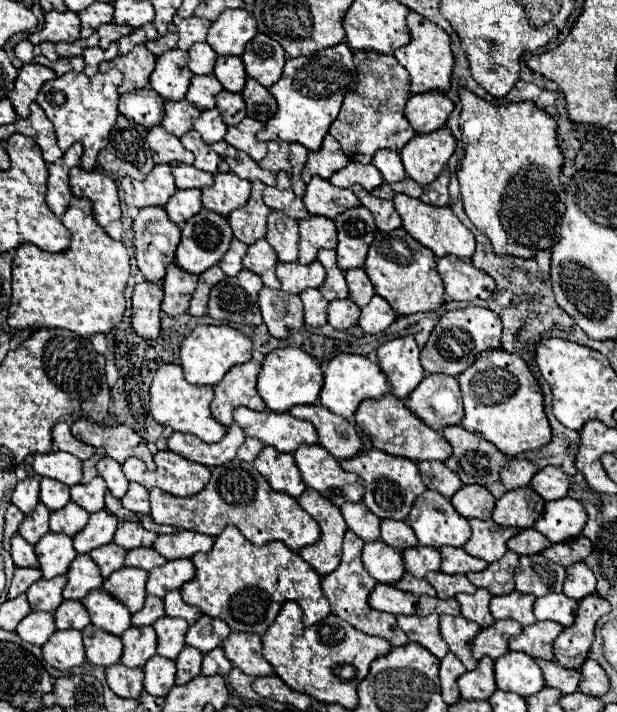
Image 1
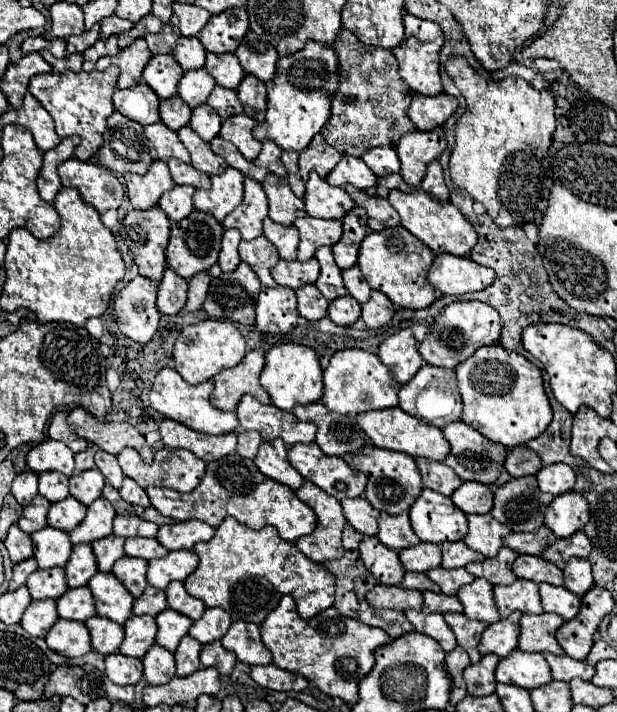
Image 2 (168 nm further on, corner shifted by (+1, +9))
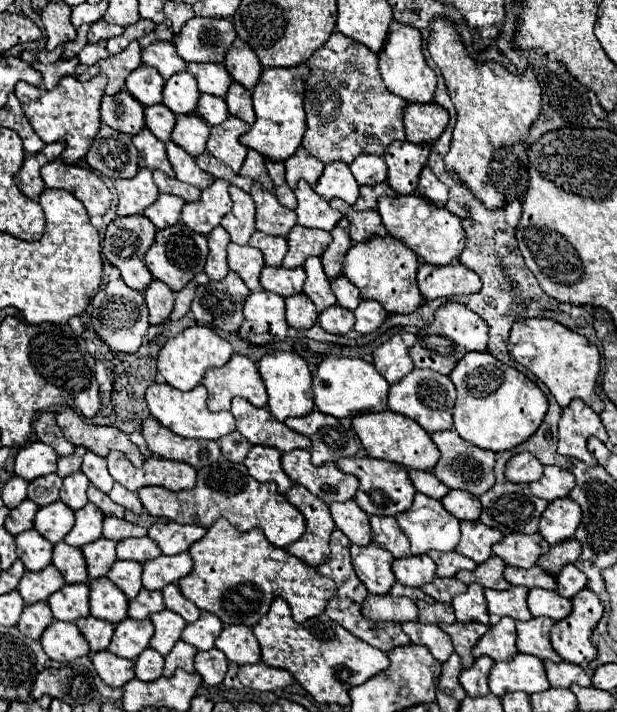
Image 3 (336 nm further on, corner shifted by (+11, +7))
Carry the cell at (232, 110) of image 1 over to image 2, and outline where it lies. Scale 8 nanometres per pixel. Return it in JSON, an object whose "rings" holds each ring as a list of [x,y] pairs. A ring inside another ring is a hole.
{"rings":[[[215,85],[215,89],[211,91],[207,103],[209,103],[223,119],[227,119],[227,117],[231,117],[231,115],[237,115],[237,113],[243,113],[243,105],[239,103],[237,91],[227,89],[227,87]]]}

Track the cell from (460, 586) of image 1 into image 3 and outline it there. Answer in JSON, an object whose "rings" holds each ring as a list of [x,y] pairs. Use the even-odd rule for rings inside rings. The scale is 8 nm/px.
{"rings":[[[435,577],[433,583],[423,585],[421,589],[423,589],[427,595],[431,595],[435,601],[439,601],[439,603],[451,603],[451,599],[453,599],[455,595],[467,591],[467,585],[461,583],[461,581],[455,579],[455,577],[449,577],[449,579],[439,579],[439,577]]]}

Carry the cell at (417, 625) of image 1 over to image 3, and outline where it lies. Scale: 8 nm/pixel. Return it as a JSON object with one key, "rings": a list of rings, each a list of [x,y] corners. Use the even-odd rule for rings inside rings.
{"rings":[[[411,621],[411,623],[405,623],[401,627],[409,635],[411,643],[427,647],[437,661],[443,663],[453,653],[453,643],[437,625],[421,625],[419,621],[415,621],[415,623]]]}

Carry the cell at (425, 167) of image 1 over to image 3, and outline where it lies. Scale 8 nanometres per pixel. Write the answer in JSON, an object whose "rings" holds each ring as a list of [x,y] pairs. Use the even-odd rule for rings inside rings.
{"rings":[[[397,141],[389,145],[383,159],[387,163],[387,183],[399,193],[399,195],[411,195],[417,189],[419,173],[427,163],[429,157],[429,145],[427,143],[409,143],[409,141]]]}

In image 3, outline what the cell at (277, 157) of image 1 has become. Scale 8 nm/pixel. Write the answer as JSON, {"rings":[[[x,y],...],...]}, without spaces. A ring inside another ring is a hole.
{"rings":[[[249,151],[247,153],[247,159],[245,159],[239,175],[251,177],[253,181],[259,181],[265,189],[273,191],[273,183],[269,181],[269,175],[265,173],[265,159],[257,151]]]}

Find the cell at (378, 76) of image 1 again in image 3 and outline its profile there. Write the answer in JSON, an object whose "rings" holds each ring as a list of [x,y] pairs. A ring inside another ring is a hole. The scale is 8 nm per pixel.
{"rings":[[[337,29],[331,33],[329,41],[311,55],[307,61],[309,67],[309,77],[305,79],[305,115],[307,115],[307,129],[303,135],[301,147],[319,159],[321,163],[333,163],[333,161],[343,161],[347,165],[353,163],[361,153],[373,153],[373,155],[383,155],[385,147],[393,141],[403,141],[403,109],[407,105],[405,99],[393,95],[385,83],[381,81],[379,67],[377,67],[377,55],[367,49],[361,43],[355,43],[353,39],[345,37]]]}

